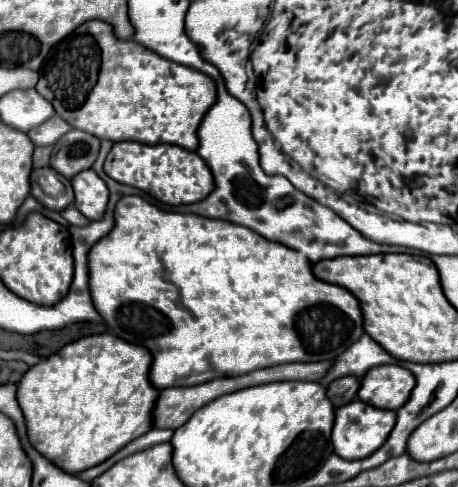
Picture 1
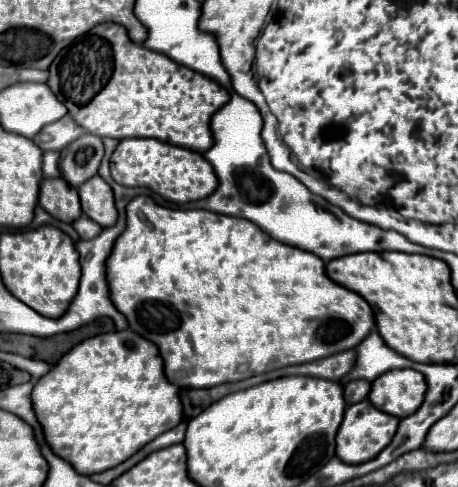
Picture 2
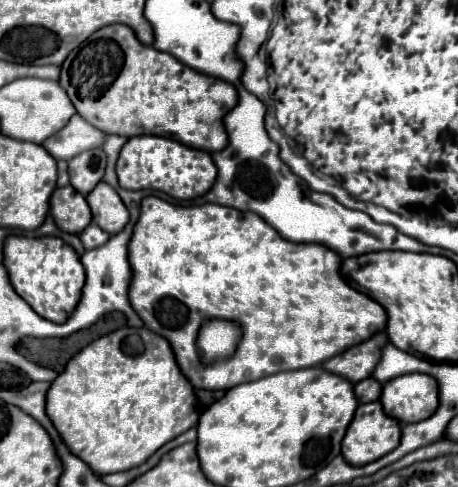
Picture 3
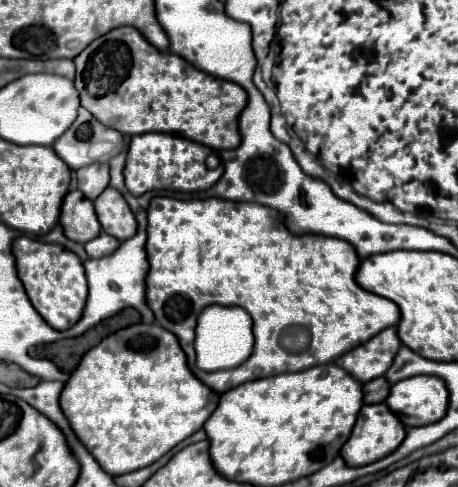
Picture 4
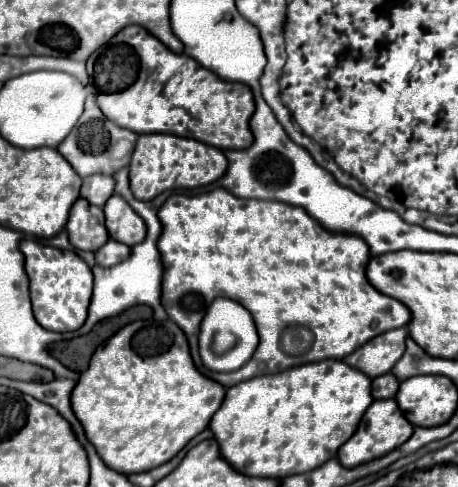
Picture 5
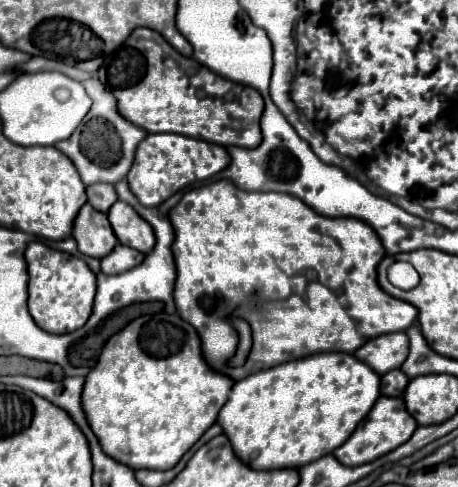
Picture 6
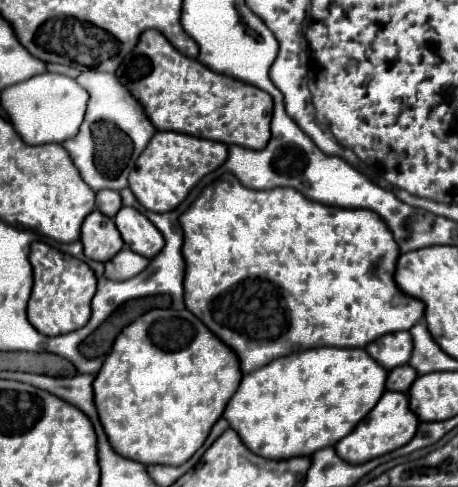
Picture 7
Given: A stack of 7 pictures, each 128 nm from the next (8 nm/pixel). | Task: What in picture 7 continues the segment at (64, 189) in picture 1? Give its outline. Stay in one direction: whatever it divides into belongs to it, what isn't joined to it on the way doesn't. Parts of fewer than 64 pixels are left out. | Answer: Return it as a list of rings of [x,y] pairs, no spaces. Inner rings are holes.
[[[92,210],[88,218],[84,218],[80,230],[80,242],[84,246],[86,258],[98,262],[108,262],[124,246],[114,220],[98,210]]]

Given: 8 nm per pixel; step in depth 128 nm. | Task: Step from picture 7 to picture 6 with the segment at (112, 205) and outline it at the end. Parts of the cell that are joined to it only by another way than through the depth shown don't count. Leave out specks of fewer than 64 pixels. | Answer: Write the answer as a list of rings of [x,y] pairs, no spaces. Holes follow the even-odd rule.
[[[90,184],[86,186],[86,196],[88,202],[100,212],[108,212],[108,208],[118,200],[114,184]]]

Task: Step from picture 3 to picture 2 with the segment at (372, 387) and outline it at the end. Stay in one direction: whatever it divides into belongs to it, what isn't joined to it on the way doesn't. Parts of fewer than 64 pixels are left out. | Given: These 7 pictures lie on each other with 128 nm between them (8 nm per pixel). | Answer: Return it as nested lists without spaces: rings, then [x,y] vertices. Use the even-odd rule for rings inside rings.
[[[350,380],[342,386],[342,390],[344,390],[346,404],[356,404],[356,402],[362,402],[368,396],[370,382],[368,380]]]

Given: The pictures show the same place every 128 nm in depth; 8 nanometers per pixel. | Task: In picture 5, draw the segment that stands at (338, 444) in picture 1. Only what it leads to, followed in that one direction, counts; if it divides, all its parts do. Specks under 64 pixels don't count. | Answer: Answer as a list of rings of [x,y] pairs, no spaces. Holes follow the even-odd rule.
[[[374,400],[368,410],[364,412],[360,426],[356,434],[338,450],[338,460],[346,468],[354,468],[360,464],[366,464],[370,460],[376,460],[388,452],[392,452],[396,446],[402,446],[414,432],[414,426],[404,418],[398,404],[394,400]]]

